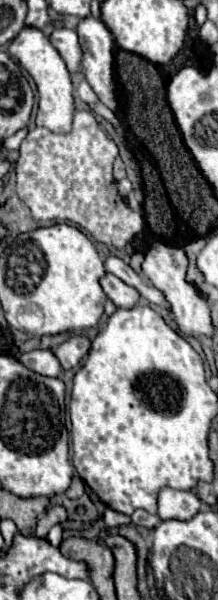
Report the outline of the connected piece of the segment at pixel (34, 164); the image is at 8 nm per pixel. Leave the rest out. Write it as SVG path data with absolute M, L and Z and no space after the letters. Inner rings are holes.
M76 110L68 134L30 130L16 162L16 190L38 222L70 222L88 230L106 246L124 248L144 226L142 212L128 208L116 190L112 164L118 156L116 142L104 134L88 110Z

